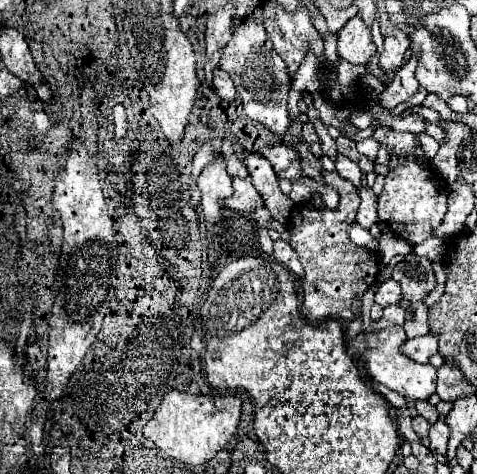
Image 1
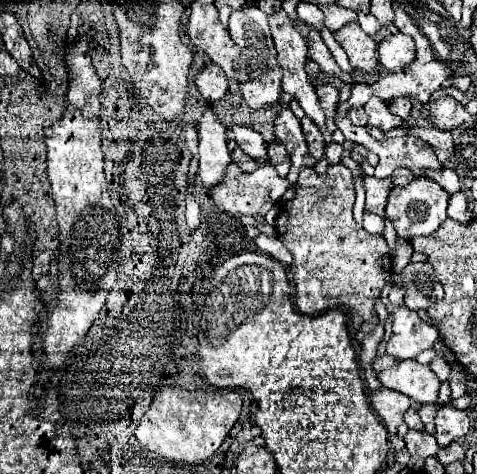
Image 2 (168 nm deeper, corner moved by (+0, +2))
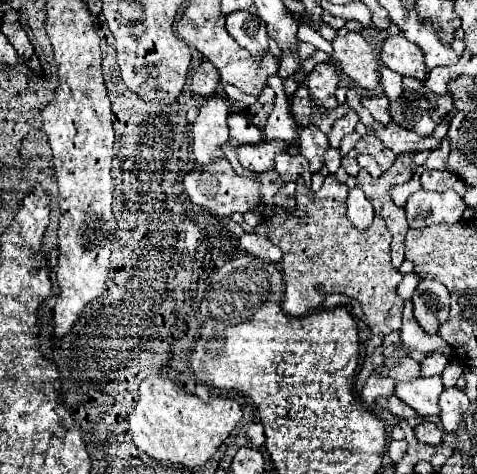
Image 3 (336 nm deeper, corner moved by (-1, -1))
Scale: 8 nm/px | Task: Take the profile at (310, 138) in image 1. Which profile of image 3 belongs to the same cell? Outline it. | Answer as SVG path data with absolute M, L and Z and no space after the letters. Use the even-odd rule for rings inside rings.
M313 124L299 130L299 148L301 154L309 160L311 172L317 172L323 166L323 154L329 148L327 136Z

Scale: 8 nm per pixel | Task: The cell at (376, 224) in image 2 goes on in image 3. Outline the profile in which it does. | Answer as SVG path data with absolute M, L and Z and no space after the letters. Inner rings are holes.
M357 186L349 191L347 200L347 217L359 230L367 230L375 218L373 214L373 204L367 200L365 192L359 190Z

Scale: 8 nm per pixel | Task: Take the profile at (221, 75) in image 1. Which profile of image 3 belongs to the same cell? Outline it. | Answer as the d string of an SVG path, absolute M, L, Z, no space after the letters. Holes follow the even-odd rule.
M203 60L199 64L199 68L195 70L195 74L191 78L191 88L199 96L213 96L215 92L219 92L221 78L219 78L217 68L209 60Z

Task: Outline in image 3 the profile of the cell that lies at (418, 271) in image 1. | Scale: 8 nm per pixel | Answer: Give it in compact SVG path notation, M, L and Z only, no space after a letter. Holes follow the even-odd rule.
M421 278L411 302L413 302L413 312L417 322L429 334L435 334L441 322L449 318L449 302L451 302L449 292L443 284L435 280Z

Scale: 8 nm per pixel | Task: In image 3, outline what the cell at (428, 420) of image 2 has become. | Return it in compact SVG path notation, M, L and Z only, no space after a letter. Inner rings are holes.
M427 420L427 422L421 422L421 424L415 426L415 436L417 436L419 442L425 442L425 444L433 444L433 446L437 446L437 444L441 442L443 432L437 428L437 424L433 424L433 422Z

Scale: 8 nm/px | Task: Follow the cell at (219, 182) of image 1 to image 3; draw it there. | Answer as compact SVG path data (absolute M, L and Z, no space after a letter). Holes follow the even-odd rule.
M215 94L199 108L193 124L193 154L197 166L207 166L211 160L223 158L223 144L229 140L227 104L221 94Z

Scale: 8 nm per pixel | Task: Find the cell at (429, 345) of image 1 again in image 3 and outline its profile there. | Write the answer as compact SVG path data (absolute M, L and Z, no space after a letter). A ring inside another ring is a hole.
M407 300L405 308L403 308L401 344L407 350L417 350L417 352L423 352L423 354L429 354L433 350L441 350L446 355L452 352L452 348L439 334L427 334L427 332L423 332L423 328L417 324L417 320L413 316L413 304L411 304L411 300Z

